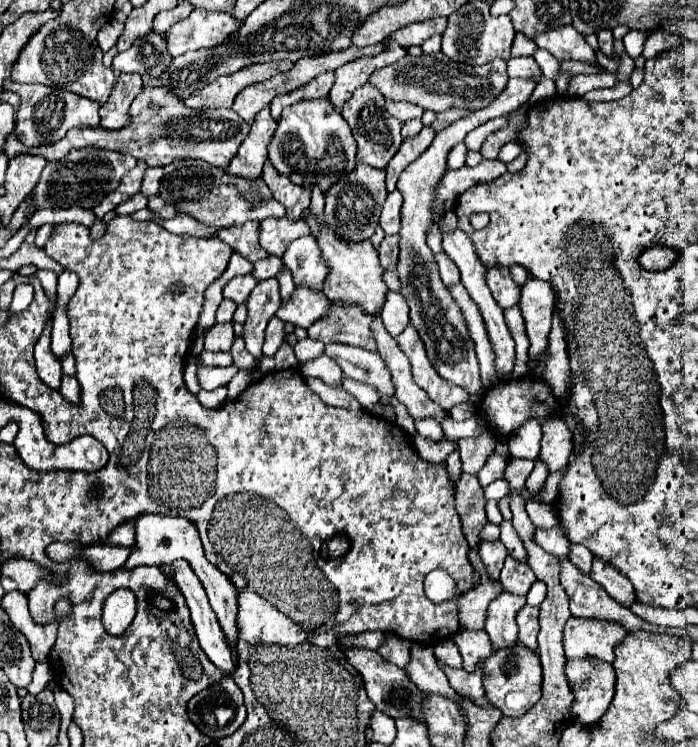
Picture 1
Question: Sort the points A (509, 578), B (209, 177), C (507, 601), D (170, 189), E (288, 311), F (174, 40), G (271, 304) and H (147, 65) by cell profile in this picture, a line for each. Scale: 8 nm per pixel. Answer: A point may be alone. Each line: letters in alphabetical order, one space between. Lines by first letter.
A
B D
C
E
F
G
H

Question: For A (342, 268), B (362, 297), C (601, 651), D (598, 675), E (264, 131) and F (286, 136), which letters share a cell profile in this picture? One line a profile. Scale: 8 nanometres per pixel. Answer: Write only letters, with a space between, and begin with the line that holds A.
A B
C
D
E
F

